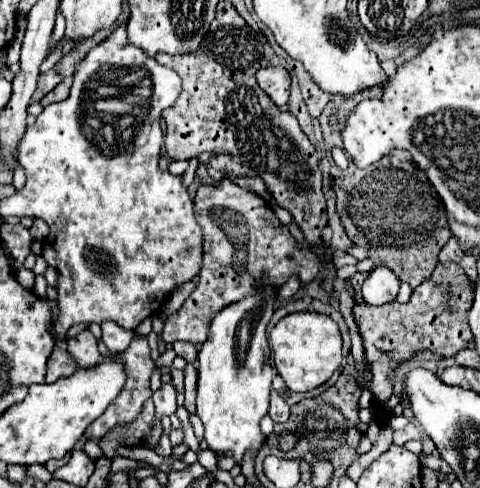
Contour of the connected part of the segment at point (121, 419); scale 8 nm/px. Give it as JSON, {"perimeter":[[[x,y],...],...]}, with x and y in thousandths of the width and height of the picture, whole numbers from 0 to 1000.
{"perimeter":[[[281,689],[281,693],[277,693],[277,701],[273,701],[273,709],[256,721],[256,734],[260,734],[265,783],[260,783],[260,791],[256,791],[256,799],[252,799],[248,816],[240,816],[240,820],[227,828],[223,844],[219,844],[215,852],[206,852],[206,857],[202,857],[202,861],[181,877],[181,893],[185,893],[185,898],[210,898],[210,893],[219,893],[235,873],[244,873],[244,869],[265,869],[265,865],[281,861],[281,852],[290,848],[290,840],[294,840],[298,824],[302,824],[306,816],[315,816],[315,799],[310,799],[310,770],[315,770],[315,762],[323,758],[323,742],[315,738],[306,693],[302,693],[302,689]]]}

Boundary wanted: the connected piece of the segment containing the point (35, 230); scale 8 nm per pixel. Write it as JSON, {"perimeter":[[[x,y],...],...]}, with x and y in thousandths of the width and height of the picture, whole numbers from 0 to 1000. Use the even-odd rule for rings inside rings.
{"perimeter":[[[73,447],[73,451],[69,451],[69,463],[60,467],[60,475],[65,475],[65,484],[69,484],[69,488],[90,492],[90,488],[102,480],[102,463],[98,463],[98,455],[90,455],[90,451]]]}

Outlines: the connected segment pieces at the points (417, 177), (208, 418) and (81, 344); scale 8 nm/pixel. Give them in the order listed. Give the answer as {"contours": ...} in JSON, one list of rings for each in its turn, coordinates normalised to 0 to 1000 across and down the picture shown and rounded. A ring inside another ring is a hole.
{"contours":[[[[823,307],[765,348],[740,336],[706,348],[690,336],[690,381],[702,398],[702,434],[727,488],[744,504],[765,508],[781,545],[810,545],[856,590],[898,570],[915,537],[915,516],[944,480],[919,406],[852,311]]],[[[556,582],[535,602],[469,627],[440,656],[435,689],[419,705],[415,775],[410,775],[410,852],[427,873],[427,902],[444,926],[477,926],[502,947],[515,922],[535,930],[552,910],[540,861],[560,840],[569,779],[565,713],[556,701],[556,664],[577,631],[577,590]]],[[[173,676],[160,689],[140,693],[140,717],[165,742],[165,754],[198,750],[215,738],[215,730],[202,717],[202,697],[185,676]]]]}

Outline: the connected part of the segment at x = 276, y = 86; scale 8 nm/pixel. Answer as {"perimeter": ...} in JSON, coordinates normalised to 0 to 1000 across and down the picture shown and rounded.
{"perimeter":[[[552,135],[535,148],[535,168],[544,184],[560,193],[560,201],[581,217],[598,217],[602,184],[606,184],[606,156],[590,135]]]}

